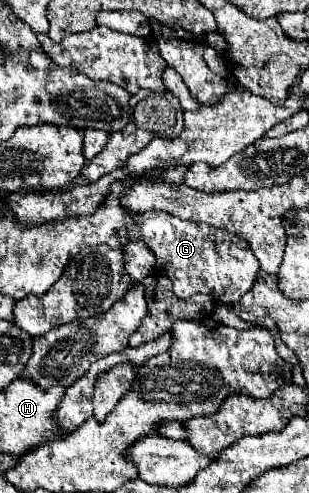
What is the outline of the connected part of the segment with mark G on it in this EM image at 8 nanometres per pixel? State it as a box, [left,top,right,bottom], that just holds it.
[130,211,260,305]

